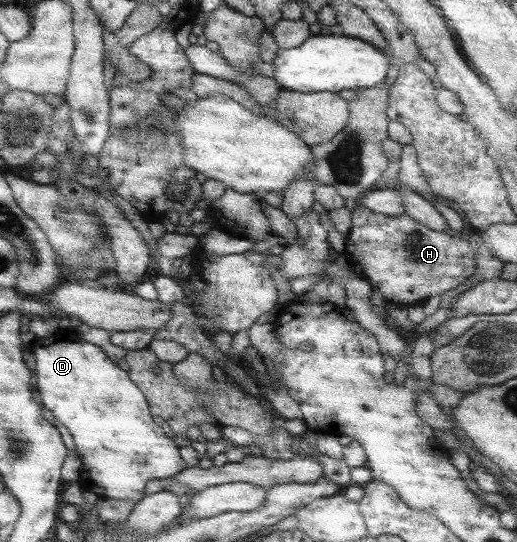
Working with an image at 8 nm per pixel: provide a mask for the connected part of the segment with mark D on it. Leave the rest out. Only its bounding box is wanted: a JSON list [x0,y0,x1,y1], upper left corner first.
[32,335,186,503]

